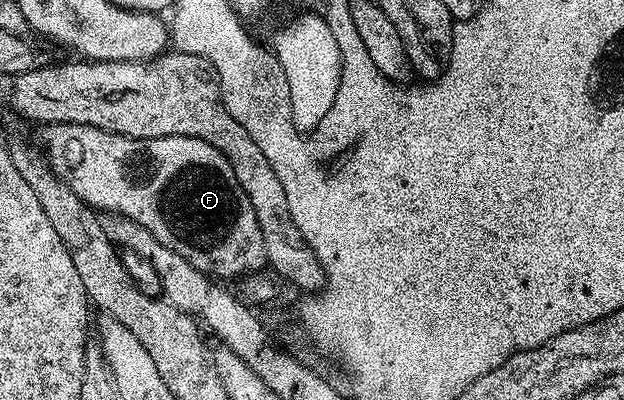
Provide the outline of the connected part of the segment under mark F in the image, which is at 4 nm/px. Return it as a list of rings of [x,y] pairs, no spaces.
[[[56,123],[42,126],[38,144],[47,157],[49,167],[85,204],[96,211],[118,213],[141,223],[153,239],[165,243],[169,251],[177,251],[197,271],[212,279],[242,278],[267,265],[265,239],[261,239],[261,223],[249,203],[249,195],[237,183],[233,167],[217,147],[189,135],[165,135],[157,139],[141,139],[110,133],[101,127]]]

